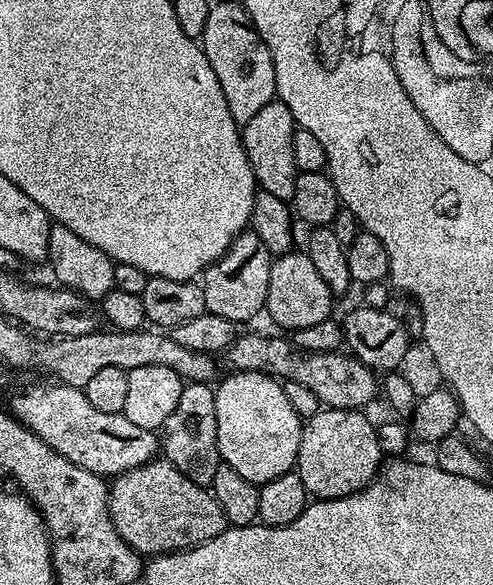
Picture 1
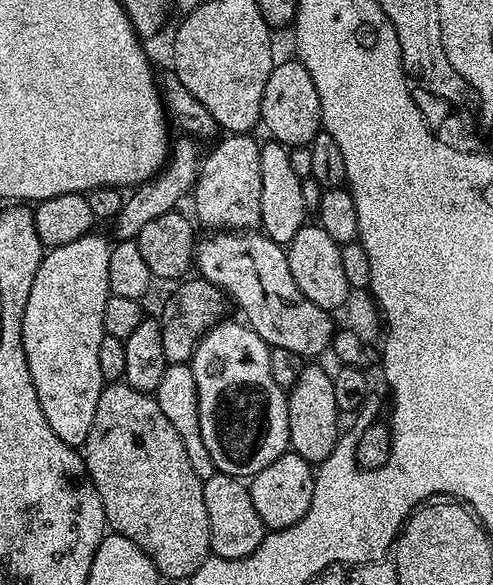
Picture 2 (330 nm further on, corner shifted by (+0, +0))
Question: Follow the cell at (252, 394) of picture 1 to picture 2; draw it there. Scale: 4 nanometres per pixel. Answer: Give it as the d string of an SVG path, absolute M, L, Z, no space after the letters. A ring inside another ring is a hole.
M228 318L223 322L213 324L208 332L197 340L190 363L194 374L194 382L198 382L198 414L202 426L202 442L206 442L206 450L210 450L210 458L214 458L216 471L224 472L227 476L251 478L257 476L262 470L266 470L266 466L270 466L270 462L274 462L274 458L278 458L283 452L289 451L290 422L288 421L288 398L285 389L278 387L274 382L274 377L270 375L270 354L268 353L267 342L253 328L248 327L247 323L239 323L235 324Z

